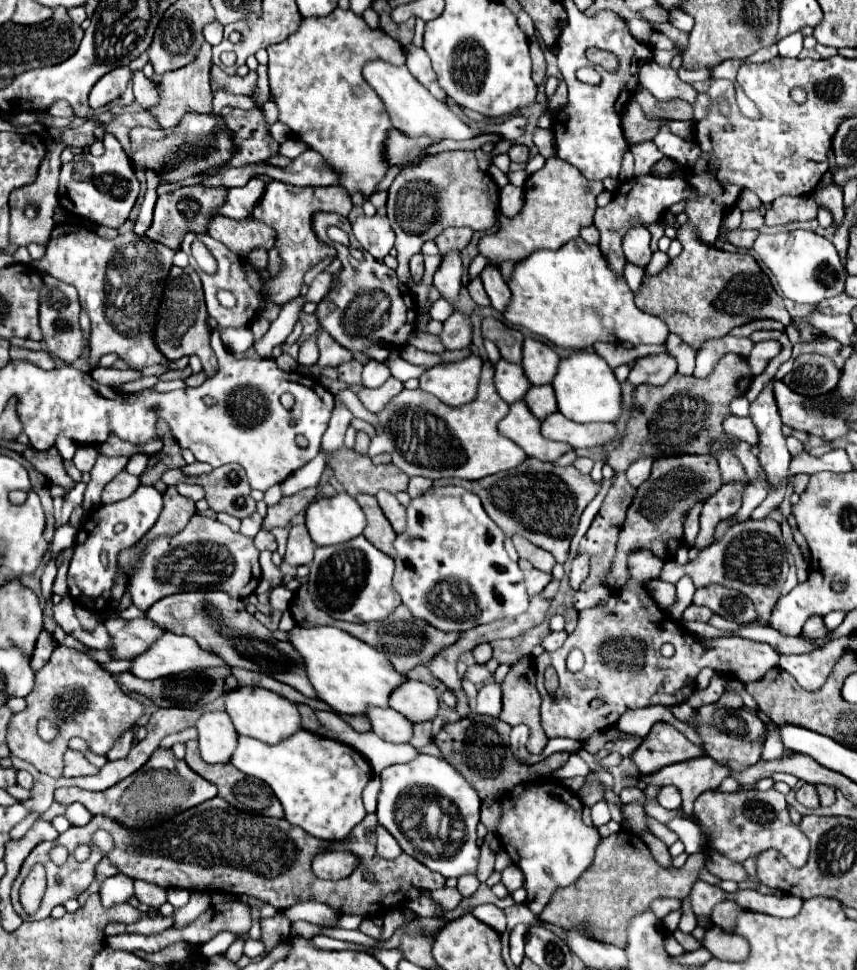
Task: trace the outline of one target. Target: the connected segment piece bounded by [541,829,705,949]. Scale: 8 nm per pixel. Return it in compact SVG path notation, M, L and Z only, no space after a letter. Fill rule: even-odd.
M621 829L615 835L605 837L595 853L593 865L583 877L569 887L555 889L549 905L543 909L541 919L563 929L579 929L595 937L597 941L627 947L627 921L635 913L651 909L651 901L657 897L685 899L691 893L691 885L699 879L699 871L705 867L705 855L689 855L681 869L663 869L651 855L641 837Z

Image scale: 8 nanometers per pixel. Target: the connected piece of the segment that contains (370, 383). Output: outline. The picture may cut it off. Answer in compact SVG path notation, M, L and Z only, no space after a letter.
M369 361L363 367L363 385L365 387L381 387L389 377L391 377L391 371L385 363Z

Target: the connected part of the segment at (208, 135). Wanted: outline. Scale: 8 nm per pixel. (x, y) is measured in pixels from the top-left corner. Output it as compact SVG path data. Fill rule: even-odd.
M187 113L175 129L135 127L131 131L131 149L131 159L135 161L135 165L155 169L163 183L175 183L227 161L233 153L233 143L221 117Z

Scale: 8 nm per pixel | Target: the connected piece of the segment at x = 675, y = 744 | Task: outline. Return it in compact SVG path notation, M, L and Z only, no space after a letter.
M657 721L651 727L651 731L647 733L647 737L641 741L641 745L635 749L633 759L635 759L639 773L651 775L671 763L687 761L687 759L699 757L703 753L705 751L701 747L693 745L673 725Z

